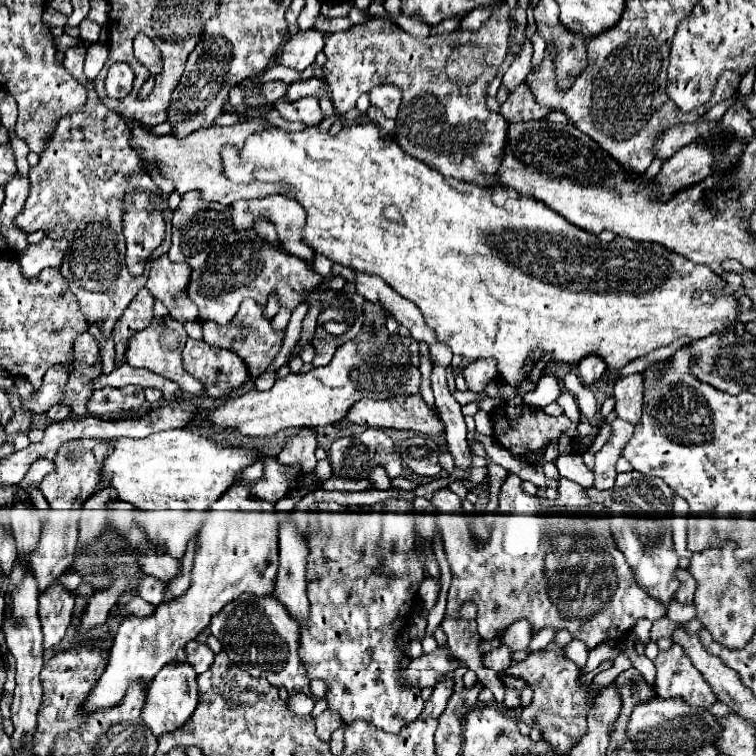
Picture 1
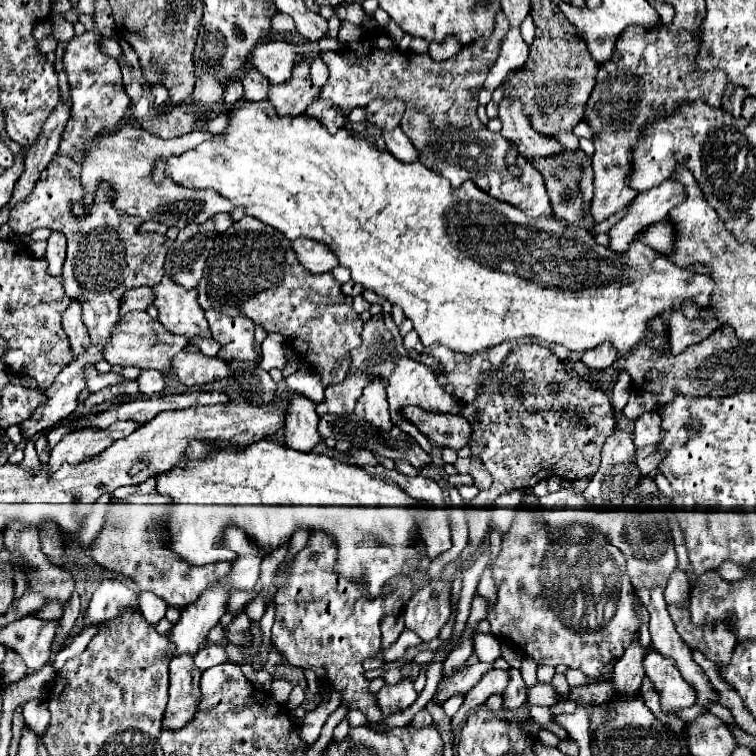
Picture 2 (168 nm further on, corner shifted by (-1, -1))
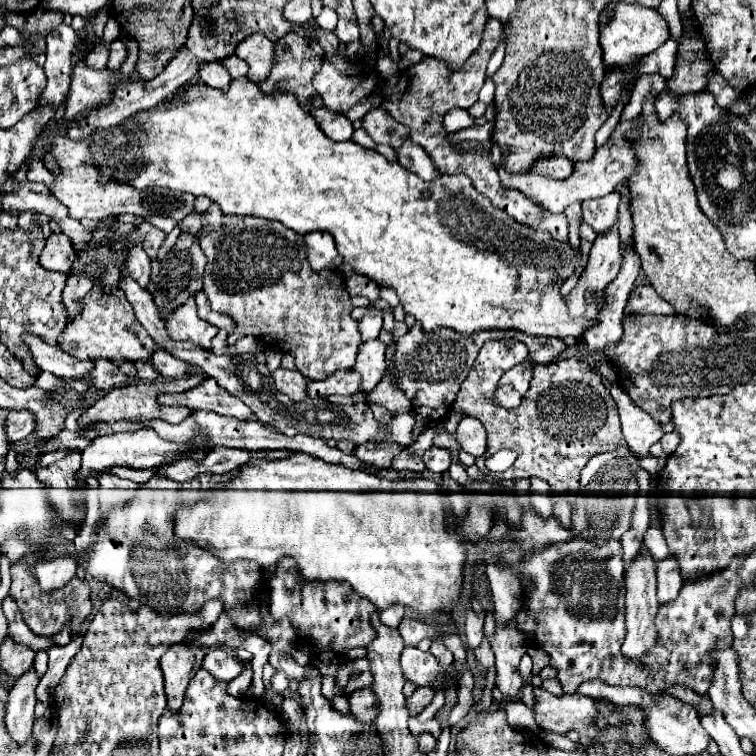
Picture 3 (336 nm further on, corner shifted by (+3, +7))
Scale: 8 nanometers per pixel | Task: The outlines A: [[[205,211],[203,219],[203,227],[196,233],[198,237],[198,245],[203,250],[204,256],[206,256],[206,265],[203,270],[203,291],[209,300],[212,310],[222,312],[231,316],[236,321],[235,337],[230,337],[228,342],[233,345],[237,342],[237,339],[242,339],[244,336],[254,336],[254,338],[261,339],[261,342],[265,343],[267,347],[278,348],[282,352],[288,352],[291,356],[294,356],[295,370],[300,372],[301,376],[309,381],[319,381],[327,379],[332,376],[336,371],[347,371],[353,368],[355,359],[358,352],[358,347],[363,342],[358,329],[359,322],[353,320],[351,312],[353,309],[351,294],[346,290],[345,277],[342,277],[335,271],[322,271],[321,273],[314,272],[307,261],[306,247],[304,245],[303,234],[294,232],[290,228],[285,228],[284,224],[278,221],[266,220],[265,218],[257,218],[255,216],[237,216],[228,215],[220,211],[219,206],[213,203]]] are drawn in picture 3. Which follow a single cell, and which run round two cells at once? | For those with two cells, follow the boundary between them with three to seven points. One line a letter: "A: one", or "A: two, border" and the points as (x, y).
A: one

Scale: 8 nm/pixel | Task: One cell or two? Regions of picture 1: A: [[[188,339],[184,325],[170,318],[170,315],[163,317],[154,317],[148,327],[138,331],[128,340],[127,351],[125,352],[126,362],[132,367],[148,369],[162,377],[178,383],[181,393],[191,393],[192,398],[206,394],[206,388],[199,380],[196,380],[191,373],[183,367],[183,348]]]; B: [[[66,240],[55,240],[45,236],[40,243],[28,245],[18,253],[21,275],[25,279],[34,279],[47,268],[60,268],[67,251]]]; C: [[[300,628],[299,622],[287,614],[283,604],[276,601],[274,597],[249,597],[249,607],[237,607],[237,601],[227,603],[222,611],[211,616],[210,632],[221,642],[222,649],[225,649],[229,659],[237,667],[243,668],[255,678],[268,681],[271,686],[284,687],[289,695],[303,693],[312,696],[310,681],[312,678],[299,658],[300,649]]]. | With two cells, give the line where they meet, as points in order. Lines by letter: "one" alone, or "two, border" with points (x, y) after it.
A: one
B: one
C: one

